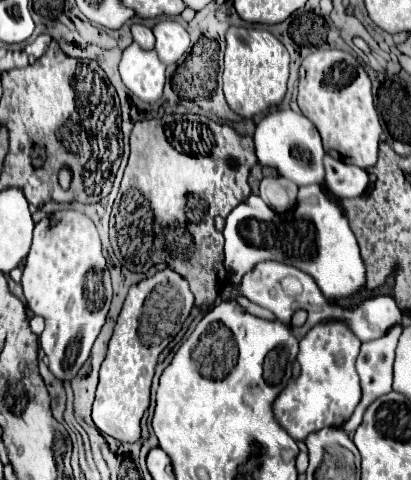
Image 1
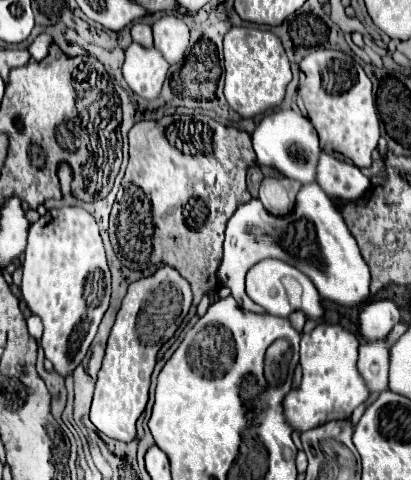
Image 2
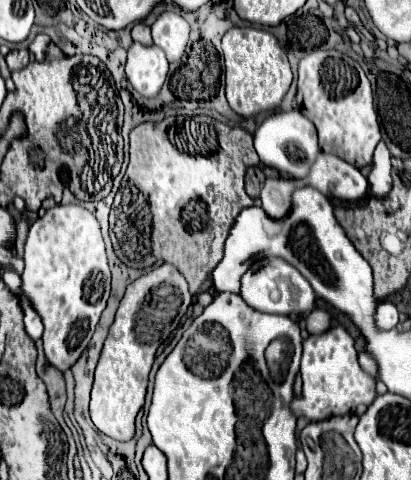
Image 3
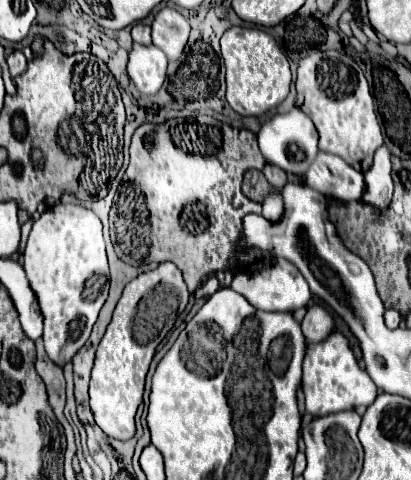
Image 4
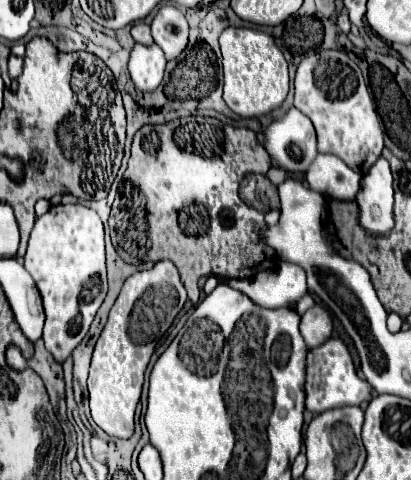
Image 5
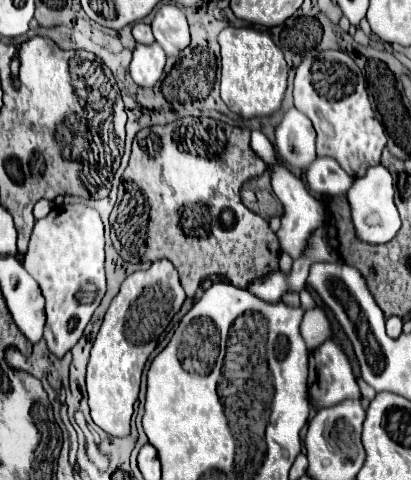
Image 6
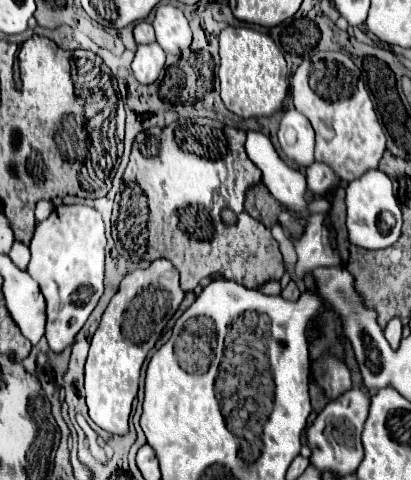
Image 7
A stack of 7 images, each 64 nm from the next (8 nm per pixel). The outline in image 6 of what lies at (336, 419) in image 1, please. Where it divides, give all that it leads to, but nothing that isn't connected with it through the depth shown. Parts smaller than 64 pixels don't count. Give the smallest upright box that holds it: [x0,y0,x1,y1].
[308,340,360,408]

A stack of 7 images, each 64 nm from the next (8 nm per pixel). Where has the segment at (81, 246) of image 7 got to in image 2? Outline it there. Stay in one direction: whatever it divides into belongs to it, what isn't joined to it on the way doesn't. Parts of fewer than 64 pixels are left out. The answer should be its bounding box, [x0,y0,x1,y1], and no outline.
[22,206,110,376]

